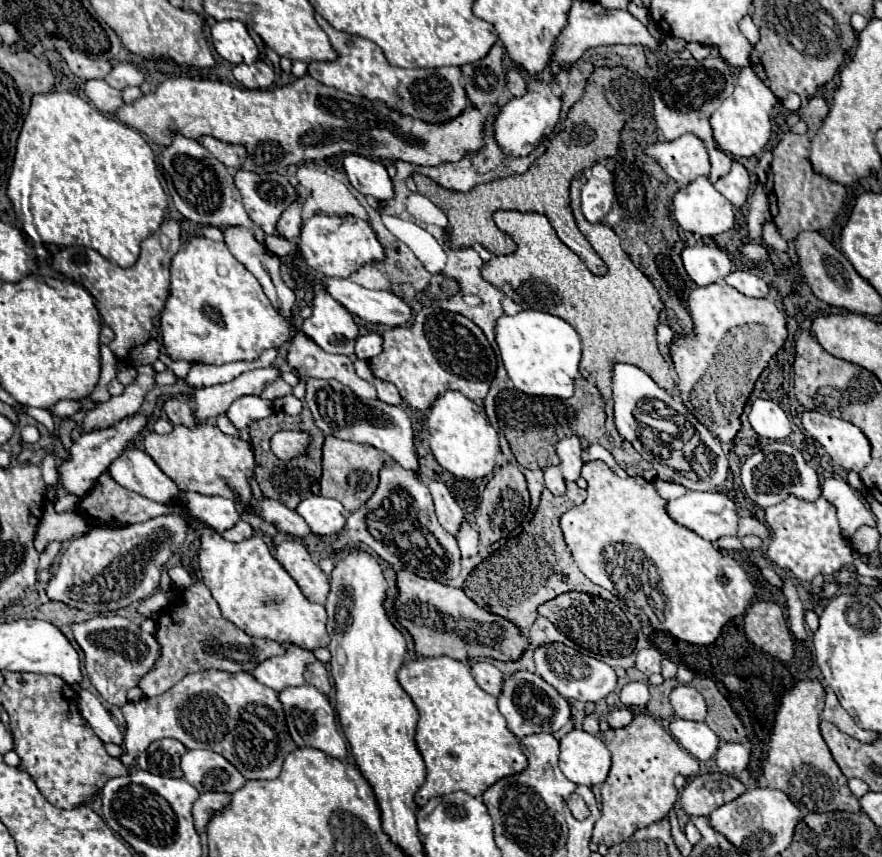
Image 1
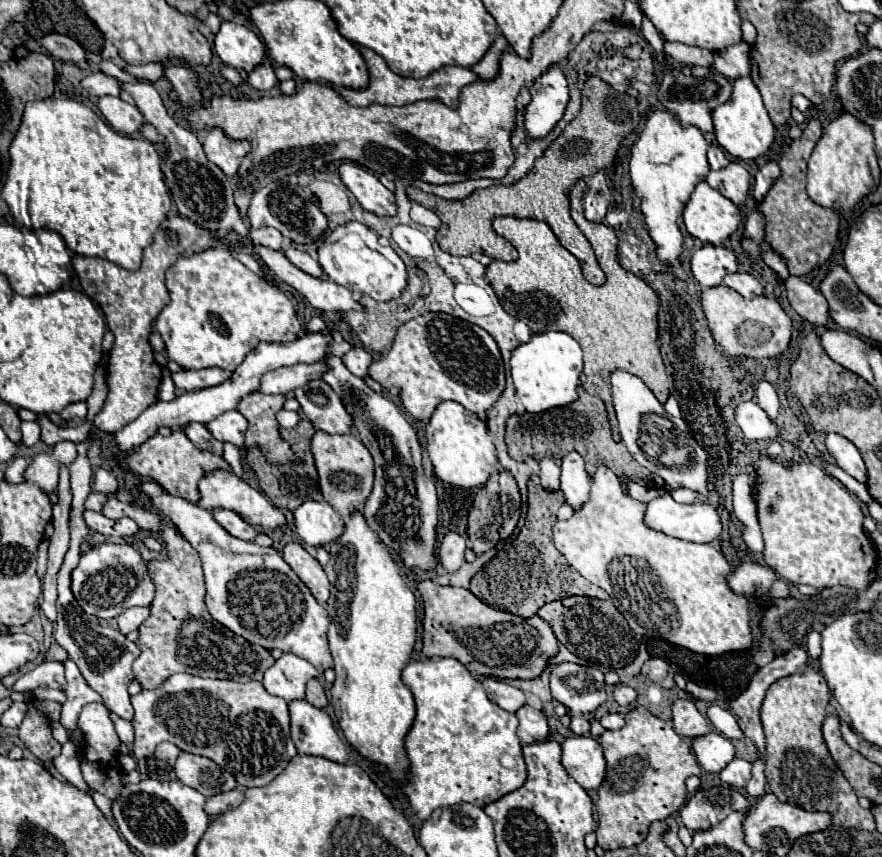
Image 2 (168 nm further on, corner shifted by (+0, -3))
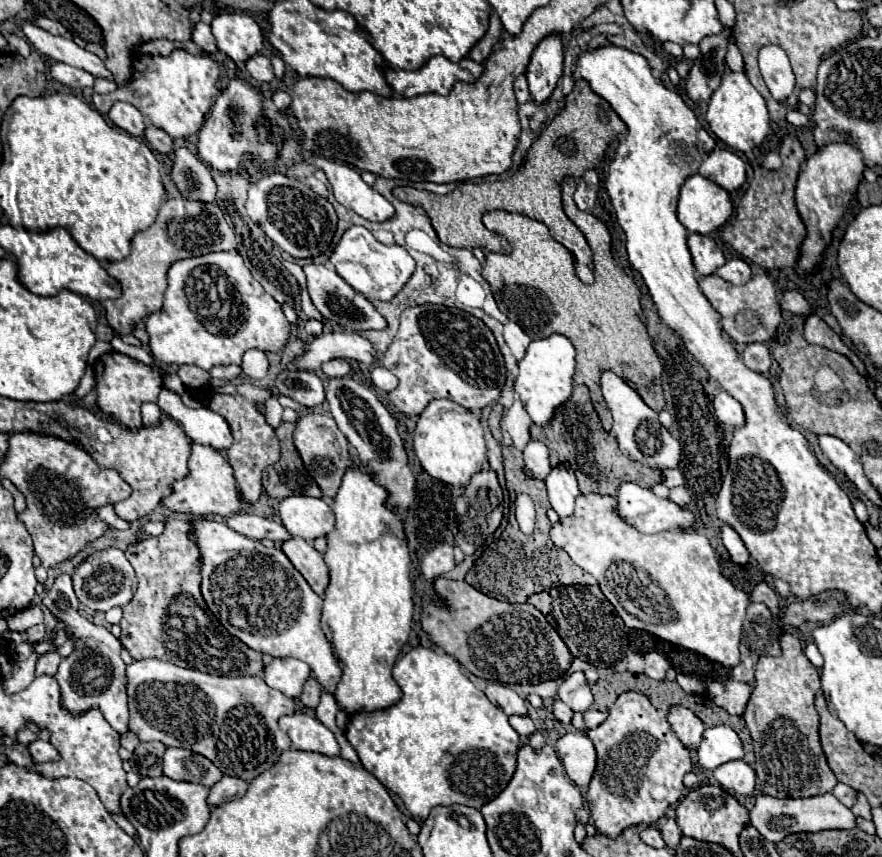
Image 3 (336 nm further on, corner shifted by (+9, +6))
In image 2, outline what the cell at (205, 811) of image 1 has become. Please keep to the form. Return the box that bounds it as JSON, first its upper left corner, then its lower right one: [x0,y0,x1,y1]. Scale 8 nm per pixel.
[204,787,244,813]

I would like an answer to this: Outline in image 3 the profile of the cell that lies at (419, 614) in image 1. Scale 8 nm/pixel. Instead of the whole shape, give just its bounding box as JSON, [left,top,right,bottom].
[421,576,573,684]

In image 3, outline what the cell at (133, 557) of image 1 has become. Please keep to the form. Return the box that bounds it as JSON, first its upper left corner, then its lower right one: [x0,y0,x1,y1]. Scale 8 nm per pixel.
[73,548,135,612]

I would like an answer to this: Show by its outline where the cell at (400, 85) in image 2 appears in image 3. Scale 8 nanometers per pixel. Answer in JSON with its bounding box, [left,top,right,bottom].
[383,56,483,98]

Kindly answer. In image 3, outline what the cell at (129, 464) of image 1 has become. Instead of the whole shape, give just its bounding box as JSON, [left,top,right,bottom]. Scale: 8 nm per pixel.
[191,518,341,692]

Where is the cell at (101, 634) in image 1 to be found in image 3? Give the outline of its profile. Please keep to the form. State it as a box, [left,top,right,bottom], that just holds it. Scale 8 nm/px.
[41,572,129,732]

